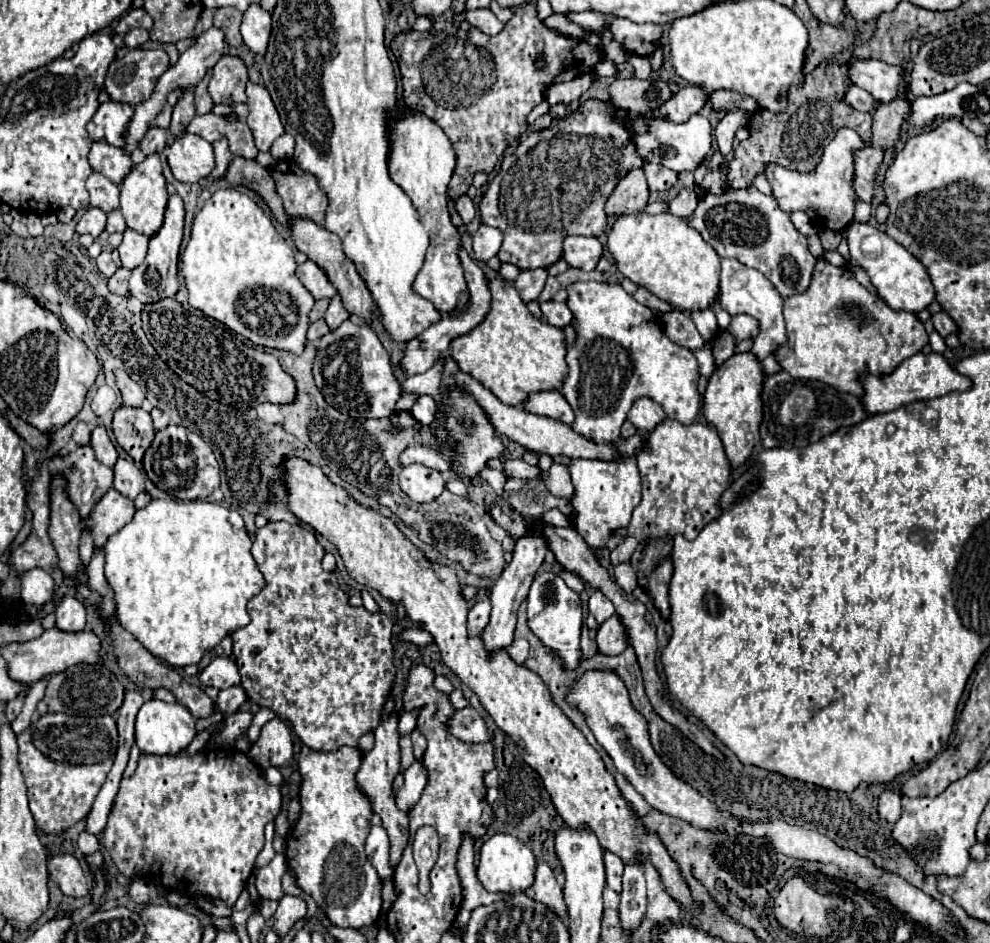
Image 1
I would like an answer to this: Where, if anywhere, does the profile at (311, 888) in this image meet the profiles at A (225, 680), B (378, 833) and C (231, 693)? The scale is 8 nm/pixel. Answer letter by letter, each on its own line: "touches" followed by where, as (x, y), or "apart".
A: apart
B: touches (368, 858)
C: apart

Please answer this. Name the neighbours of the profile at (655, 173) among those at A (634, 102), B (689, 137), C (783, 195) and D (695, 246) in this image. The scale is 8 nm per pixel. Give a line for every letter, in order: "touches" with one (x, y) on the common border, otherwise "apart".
A: apart
B: touches (662, 165)
C: apart
D: apart

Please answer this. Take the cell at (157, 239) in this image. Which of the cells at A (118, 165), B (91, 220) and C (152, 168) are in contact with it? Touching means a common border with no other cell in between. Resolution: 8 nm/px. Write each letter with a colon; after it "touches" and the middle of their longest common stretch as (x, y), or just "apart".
A: apart
B: apart
C: touches (163, 217)

